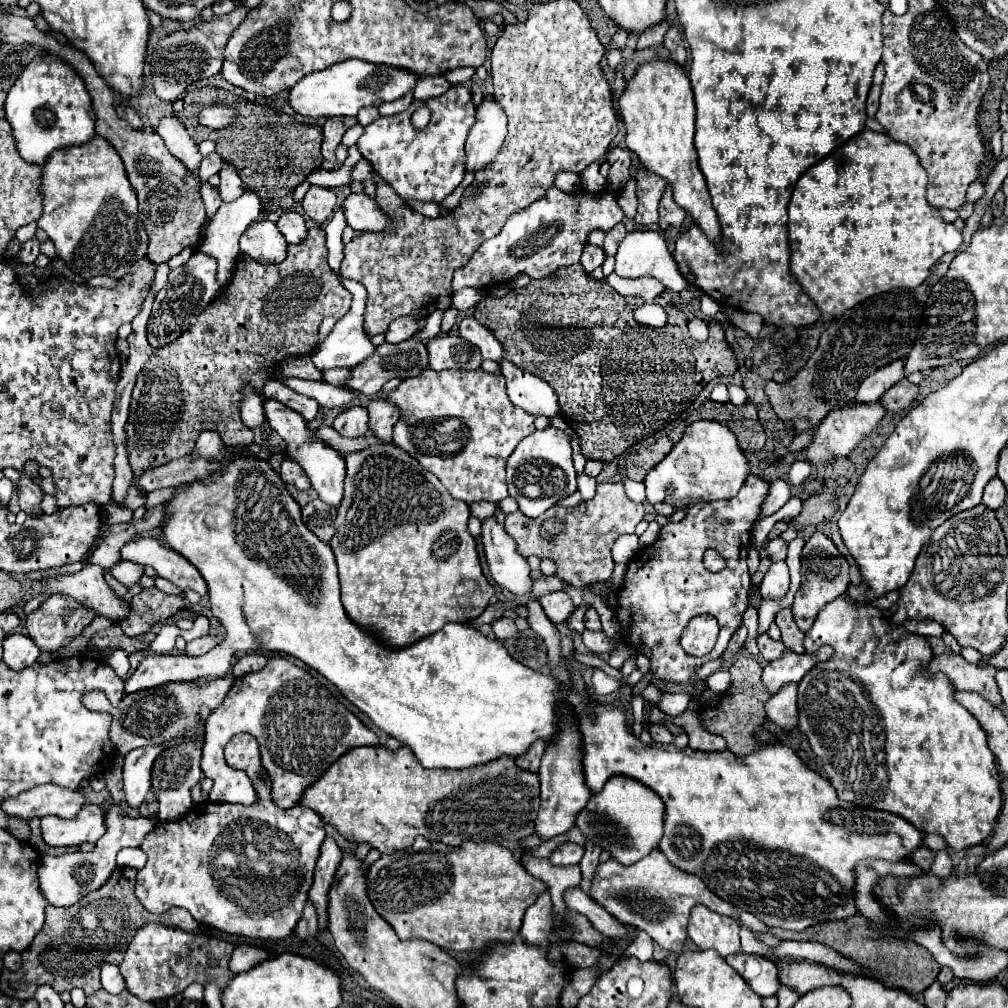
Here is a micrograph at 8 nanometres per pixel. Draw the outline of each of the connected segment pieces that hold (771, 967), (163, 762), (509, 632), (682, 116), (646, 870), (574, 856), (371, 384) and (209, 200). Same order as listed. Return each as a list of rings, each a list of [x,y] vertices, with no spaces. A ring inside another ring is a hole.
[[[738,952],[726,958],[726,962],[746,980],[746,984],[760,996],[776,996],[782,982],[780,982],[780,970],[774,962],[758,956],[758,954],[746,954]]]
[[[188,740],[184,744],[172,744],[162,750],[160,758],[156,758],[152,766],[152,792],[156,794],[156,800],[160,804],[158,818],[162,822],[172,822],[180,820],[184,812],[192,808],[190,800],[190,790],[200,782],[202,770],[200,770],[200,756],[202,756],[202,744]]]
[[[498,618],[496,622],[492,622],[492,630],[496,634],[498,640],[506,640],[506,638],[512,638],[516,634],[516,626],[514,626],[514,620],[512,618]]]
[[[654,60],[654,62],[640,66],[620,96],[620,116],[626,124],[626,146],[638,154],[638,158],[646,170],[662,176],[668,184],[672,184],[674,202],[680,208],[684,208],[684,212],[706,234],[706,238],[716,248],[720,248],[722,246],[720,222],[718,222],[718,216],[712,208],[706,180],[698,168],[698,156],[696,156],[696,148],[694,148],[694,118],[696,118],[694,114],[696,114],[694,94],[692,94],[692,86],[686,76],[686,70],[676,66],[672,60]]]
[[[650,852],[650,856],[638,860],[632,866],[622,866],[616,860],[600,864],[596,878],[592,882],[592,898],[598,904],[602,904],[604,910],[618,918],[622,924],[630,924],[648,932],[650,938],[668,952],[678,952],[678,940],[686,940],[688,914],[694,904],[706,904],[710,910],[718,914],[736,918],[728,902],[708,892],[706,884],[698,876],[680,872],[680,868],[672,866],[662,852]],[[602,880],[608,880],[610,886],[604,888]]]
[[[564,842],[560,844],[552,856],[550,856],[550,862],[554,866],[570,866],[570,864],[580,864],[584,856],[584,848],[580,844],[574,844],[574,842]]]
[[[406,340],[406,342],[400,342],[400,344],[384,342],[384,344],[380,344],[376,348],[376,356],[370,356],[362,364],[354,366],[352,378],[350,378],[350,382],[346,386],[350,390],[354,390],[354,392],[360,392],[360,394],[366,394],[366,396],[374,396],[374,394],[380,392],[384,382],[388,382],[392,378],[400,378],[400,380],[414,378],[426,368],[428,368],[428,352],[426,352],[424,342],[414,342],[414,340]]]
[[[208,182],[202,184],[202,196],[204,196],[204,202],[206,202],[206,218],[210,220],[212,214],[220,208],[222,200],[220,200],[220,194],[214,186],[210,186]]]

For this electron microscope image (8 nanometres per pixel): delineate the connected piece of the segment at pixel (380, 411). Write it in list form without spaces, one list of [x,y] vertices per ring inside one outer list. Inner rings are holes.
[[[372,400],[368,406],[368,430],[384,444],[392,442],[392,428],[400,418],[400,410],[386,400]]]

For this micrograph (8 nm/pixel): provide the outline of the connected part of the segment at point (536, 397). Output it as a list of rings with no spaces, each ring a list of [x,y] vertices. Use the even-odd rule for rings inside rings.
[[[508,360],[500,362],[502,376],[508,384],[508,396],[512,404],[522,408],[532,416],[558,416],[560,404],[558,396],[542,378],[514,366]]]

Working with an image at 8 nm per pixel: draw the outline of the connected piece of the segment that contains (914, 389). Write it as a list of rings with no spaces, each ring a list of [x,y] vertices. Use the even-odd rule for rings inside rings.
[[[906,378],[900,380],[898,384],[894,384],[890,390],[884,392],[884,396],[880,398],[880,404],[888,410],[888,412],[898,412],[908,408],[914,400],[918,398],[918,386],[910,384]]]

